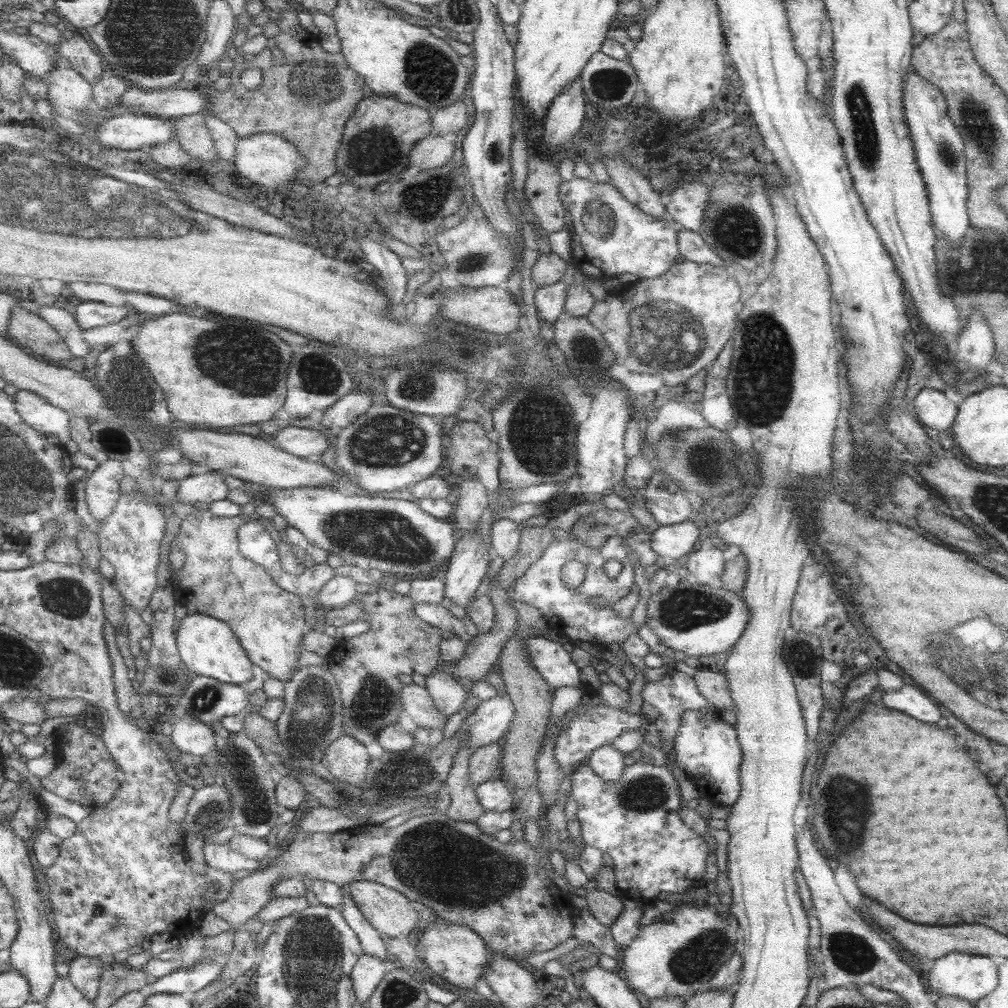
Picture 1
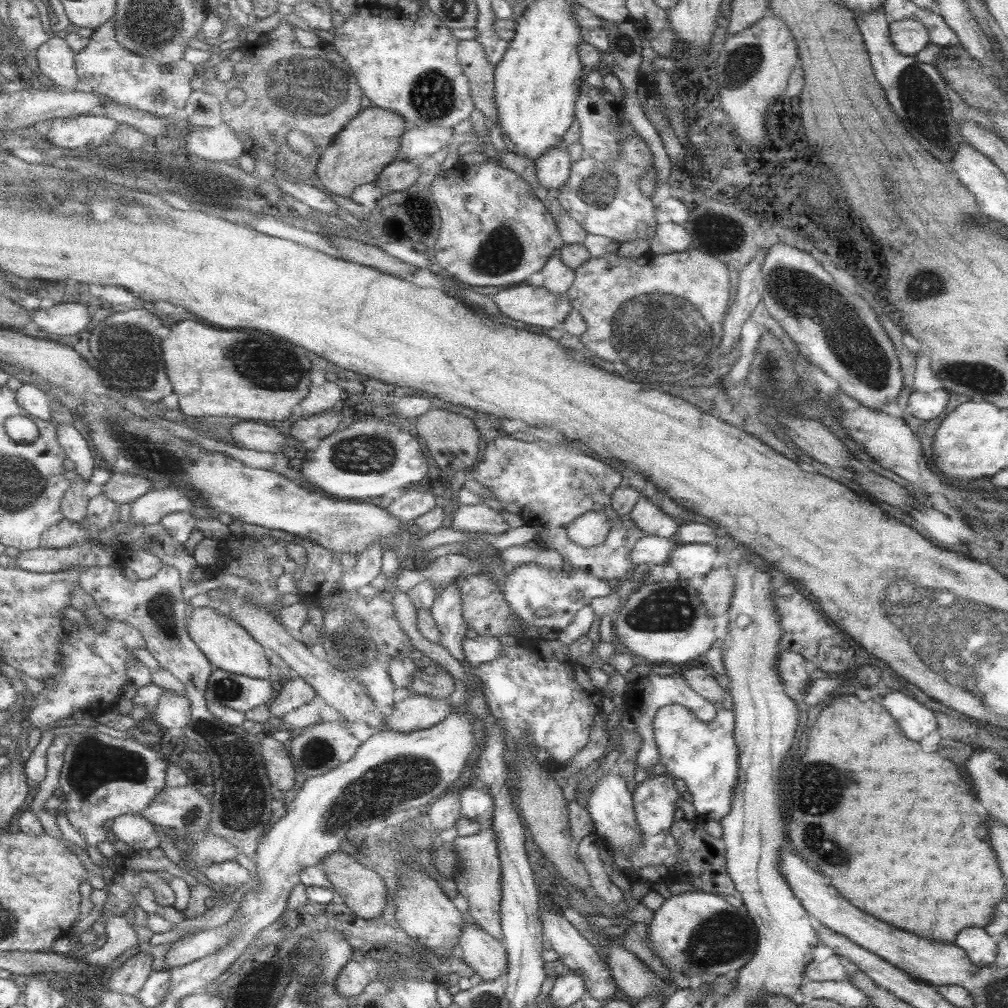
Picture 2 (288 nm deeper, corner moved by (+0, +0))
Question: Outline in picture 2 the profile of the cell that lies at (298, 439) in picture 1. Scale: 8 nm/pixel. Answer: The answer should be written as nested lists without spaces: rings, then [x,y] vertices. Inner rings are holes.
[[[241,422],[231,428],[231,436],[239,448],[257,450],[257,452],[279,452],[285,450],[285,438],[277,428],[257,424],[257,422]]]

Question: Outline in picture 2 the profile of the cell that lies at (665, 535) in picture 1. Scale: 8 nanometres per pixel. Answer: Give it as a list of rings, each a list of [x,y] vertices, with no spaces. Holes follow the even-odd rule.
[[[643,536],[637,546],[633,548],[631,560],[635,564],[635,568],[639,564],[647,564],[647,566],[665,566],[671,560],[671,554],[675,552],[675,548],[679,546],[677,538],[653,538],[653,536]]]

